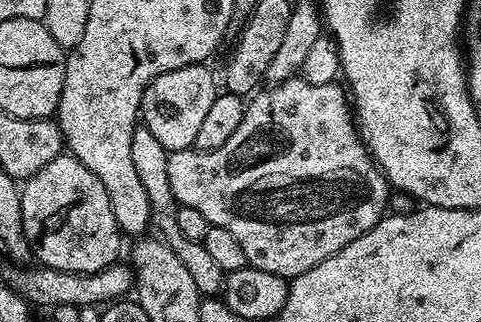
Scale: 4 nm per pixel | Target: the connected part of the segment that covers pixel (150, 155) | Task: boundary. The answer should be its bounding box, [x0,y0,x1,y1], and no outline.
[131,126,226,298]

